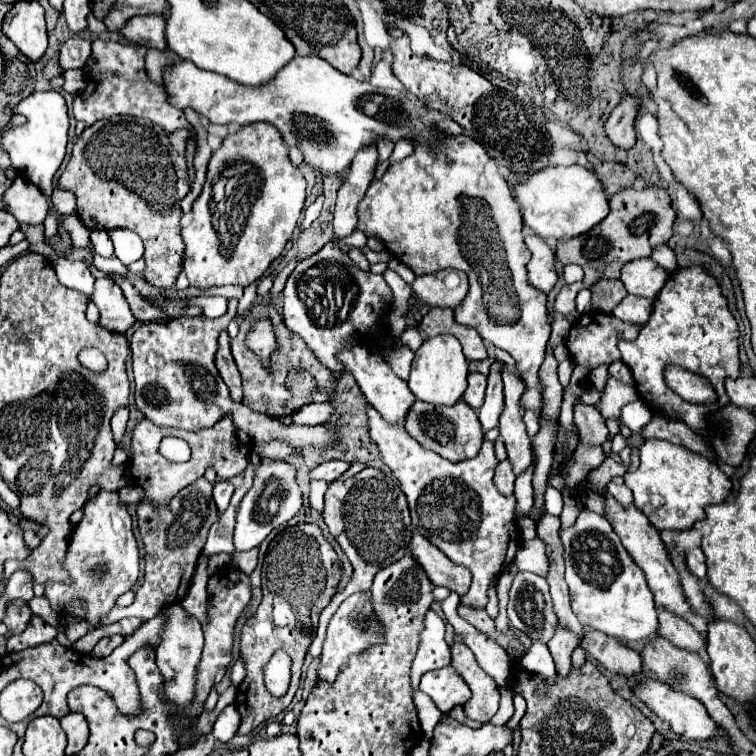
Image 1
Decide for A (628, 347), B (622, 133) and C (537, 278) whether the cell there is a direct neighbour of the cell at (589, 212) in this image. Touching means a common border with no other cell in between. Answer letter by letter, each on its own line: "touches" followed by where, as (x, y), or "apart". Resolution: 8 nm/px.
A: apart
B: apart
C: touches (539, 236)

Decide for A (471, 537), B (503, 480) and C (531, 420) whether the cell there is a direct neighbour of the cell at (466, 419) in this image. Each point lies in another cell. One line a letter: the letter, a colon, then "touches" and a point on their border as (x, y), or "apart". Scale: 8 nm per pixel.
A: touches (437, 452)
B: apart
C: apart

